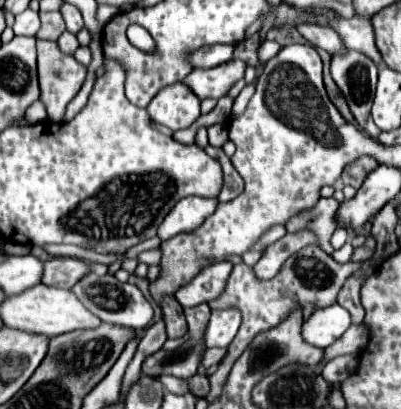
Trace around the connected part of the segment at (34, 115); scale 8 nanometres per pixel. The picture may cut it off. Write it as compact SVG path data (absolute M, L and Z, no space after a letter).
M37 100L28 107L25 116L30 124L36 124L47 119L47 112L42 102Z

